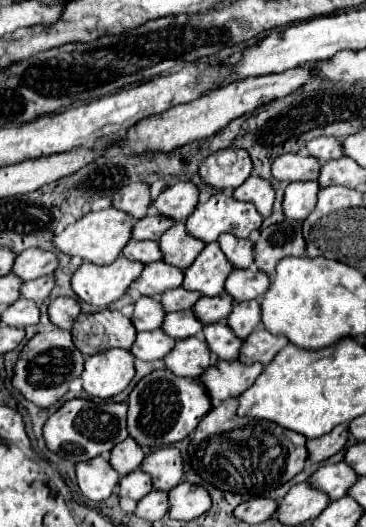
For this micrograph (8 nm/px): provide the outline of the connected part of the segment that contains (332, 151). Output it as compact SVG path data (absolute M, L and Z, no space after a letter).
M321 136L317 140L311 140L307 144L307 152L309 152L309 156L317 158L319 162L327 162L327 160L343 156L341 142L333 140L333 136Z

